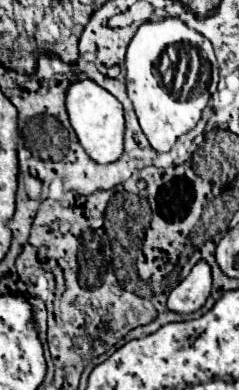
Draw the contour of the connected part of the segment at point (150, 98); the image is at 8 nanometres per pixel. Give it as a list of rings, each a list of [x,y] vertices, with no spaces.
[[[162,18],[156,22],[144,22],[134,34],[132,42],[128,44],[126,50],[128,98],[134,104],[142,132],[146,134],[150,146],[156,152],[168,152],[178,136],[186,134],[200,122],[202,110],[206,108],[212,92],[216,90],[216,84],[218,84],[218,64],[210,40],[204,38],[200,32],[188,28],[180,18]]]

